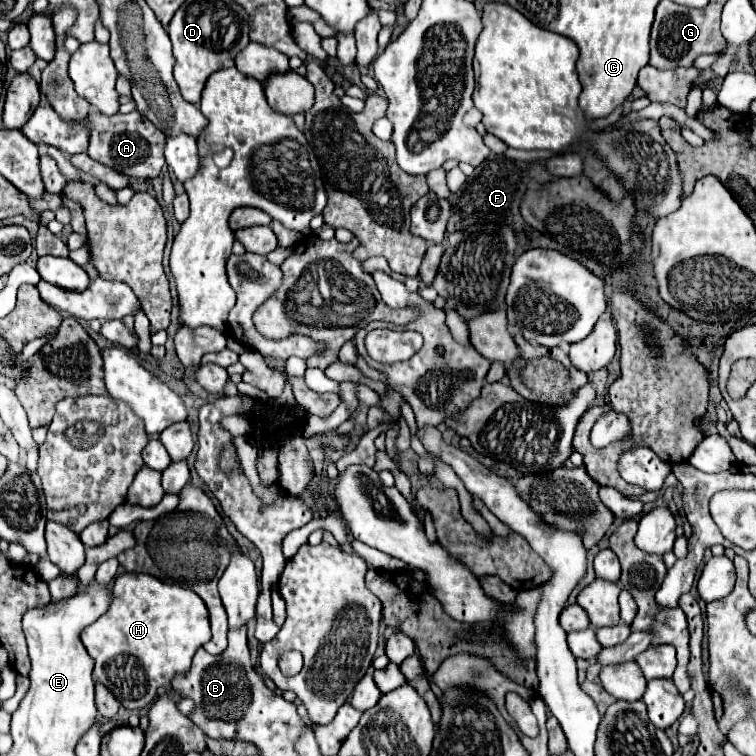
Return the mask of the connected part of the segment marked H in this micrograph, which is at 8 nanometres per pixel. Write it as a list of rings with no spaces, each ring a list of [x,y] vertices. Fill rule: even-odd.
[[[143,573],[119,575],[113,583],[113,603],[109,611],[101,615],[95,623],[85,627],[81,633],[81,641],[85,649],[95,659],[95,669],[93,669],[95,681],[101,681],[107,689],[111,689],[111,693],[127,709],[149,707],[157,697],[157,689],[169,685],[175,673],[187,671],[193,653],[209,639],[211,639],[209,613],[201,597],[185,587],[167,585]]]

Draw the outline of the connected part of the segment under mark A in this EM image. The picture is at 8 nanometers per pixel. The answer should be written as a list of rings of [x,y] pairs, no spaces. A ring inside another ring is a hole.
[[[131,111],[127,115],[115,113],[115,115],[103,115],[103,113],[91,113],[91,143],[87,155],[97,159],[99,163],[105,163],[107,167],[125,173],[129,177],[141,177],[141,179],[153,179],[161,173],[165,165],[163,147],[165,147],[165,133],[159,131],[149,119],[141,117],[139,111]]]

